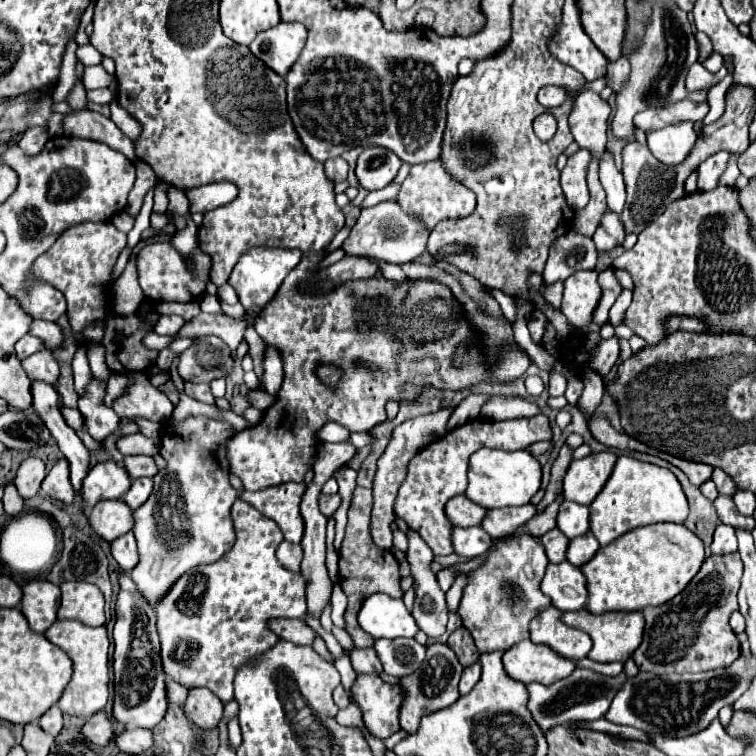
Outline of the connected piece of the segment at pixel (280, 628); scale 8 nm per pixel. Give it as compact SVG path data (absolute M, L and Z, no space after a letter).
M274 619L274 623L270 625L280 633L284 641L296 645L312 645L316 639L316 633L302 619Z

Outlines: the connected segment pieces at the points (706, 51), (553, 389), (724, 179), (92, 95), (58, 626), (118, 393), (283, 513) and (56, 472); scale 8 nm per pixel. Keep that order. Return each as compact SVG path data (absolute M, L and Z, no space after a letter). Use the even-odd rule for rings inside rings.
M700 31L696 33L696 41L698 41L698 47L700 47L698 61L702 63L704 59L708 59L712 55L712 41L710 41L710 37L706 33L700 33Z
M550 371L548 389L550 389L550 395L552 395L552 397L564 395L564 391L566 391L566 377L564 377L564 373L560 373L560 371Z
M733 153L728 162L726 171L720 178L720 186L733 186L736 179L741 175L736 163L737 159L738 154Z
M94 89L94 91L88 93L88 99L92 103L100 103L100 105L112 103L114 101L114 91L112 89Z
M56 621L50 631L44 633L54 645L62 647L70 659L74 661L74 675L70 681L70 687L66 687L62 699L58 701L58 707L76 717L92 717L94 713L102 711L110 697L110 675L108 675L108 647L110 639L106 633L106 627L86 627L78 621Z
M113 374L109 378L106 397L104 397L104 405L106 405L106 407L112 407L112 403L126 393L128 385L130 385L130 379L128 379L127 375Z
M284 483L278 487L266 487L260 491L244 491L240 497L262 511L266 517L274 519L290 543L302 541L302 515L298 503L302 501L304 483Z
M60 459L50 473L46 475L46 479L42 481L42 491L52 497L58 499L62 503L72 503L74 501L74 489L70 483L70 473L68 473L68 463L66 459Z

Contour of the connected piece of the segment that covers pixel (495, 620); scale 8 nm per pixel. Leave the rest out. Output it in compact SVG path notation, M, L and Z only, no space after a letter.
M506 537L494 541L494 551L488 561L470 573L470 583L464 589L458 613L464 627L472 633L478 651L510 649L530 637L530 621L550 605L550 599L540 591L548 557L538 537Z

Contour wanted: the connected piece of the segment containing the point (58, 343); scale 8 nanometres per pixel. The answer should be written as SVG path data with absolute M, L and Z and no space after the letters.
M32 321L30 323L30 335L40 337L46 343L46 349L56 351L62 347L62 333L56 323L46 323L46 321Z

